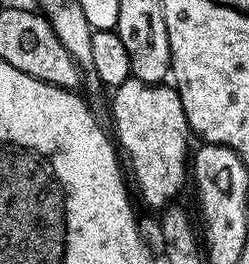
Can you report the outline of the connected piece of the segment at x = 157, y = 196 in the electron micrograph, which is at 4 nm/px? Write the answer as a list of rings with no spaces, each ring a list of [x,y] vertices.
[[[130,78],[122,82],[111,93],[112,96],[112,122],[116,126],[116,140],[124,153],[125,159],[130,160],[129,171],[134,172],[134,180],[142,192],[143,202],[155,210],[163,210],[177,199],[176,195],[184,188],[190,176],[190,129],[186,122],[186,110],[182,110],[182,98],[176,93],[171,83],[147,84],[141,80]]]

